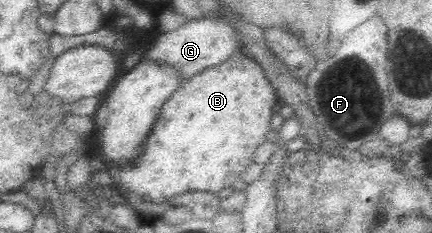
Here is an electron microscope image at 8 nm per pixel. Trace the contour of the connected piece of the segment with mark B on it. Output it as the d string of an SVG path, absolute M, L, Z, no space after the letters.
M245 53L205 69L183 81L163 104L145 149L133 163L109 163L115 186L130 205L134 201L163 205L183 193L223 195L241 181L256 150L273 136L270 126L277 102L273 84Z

